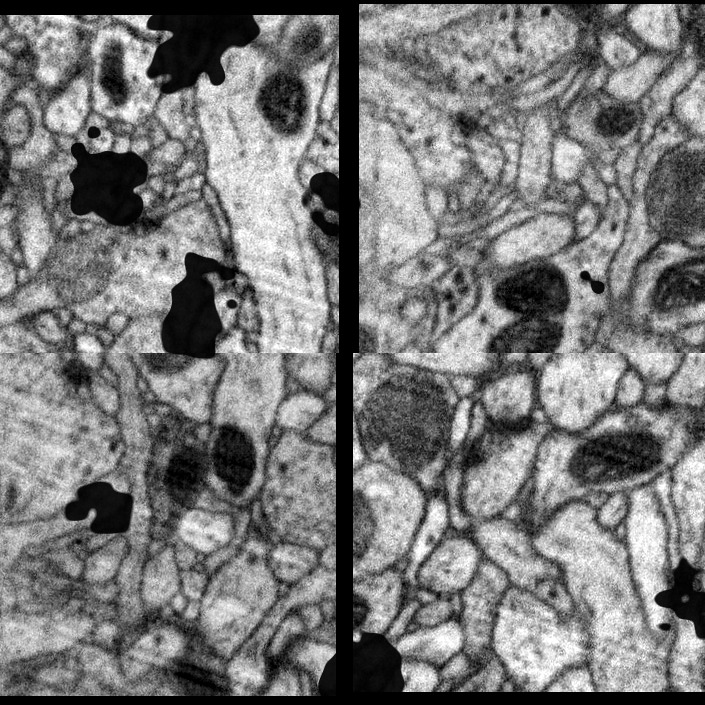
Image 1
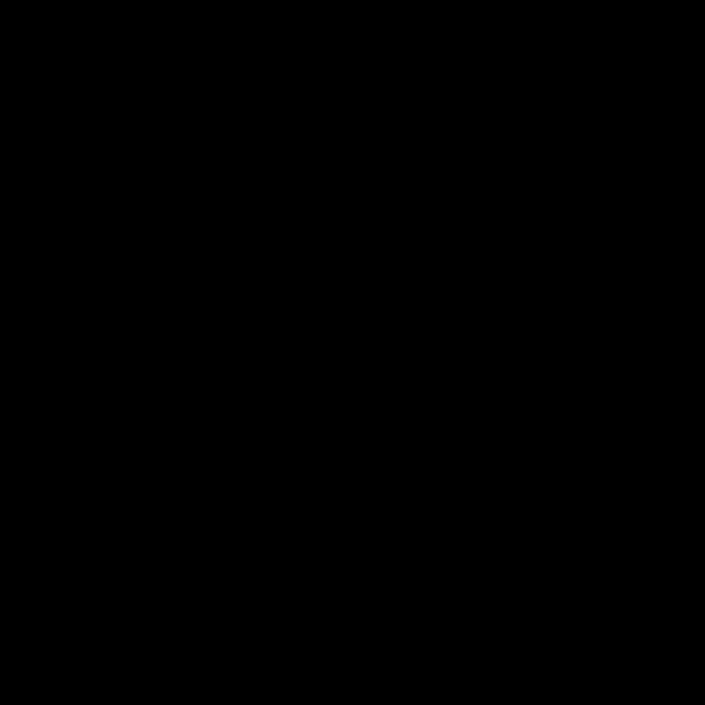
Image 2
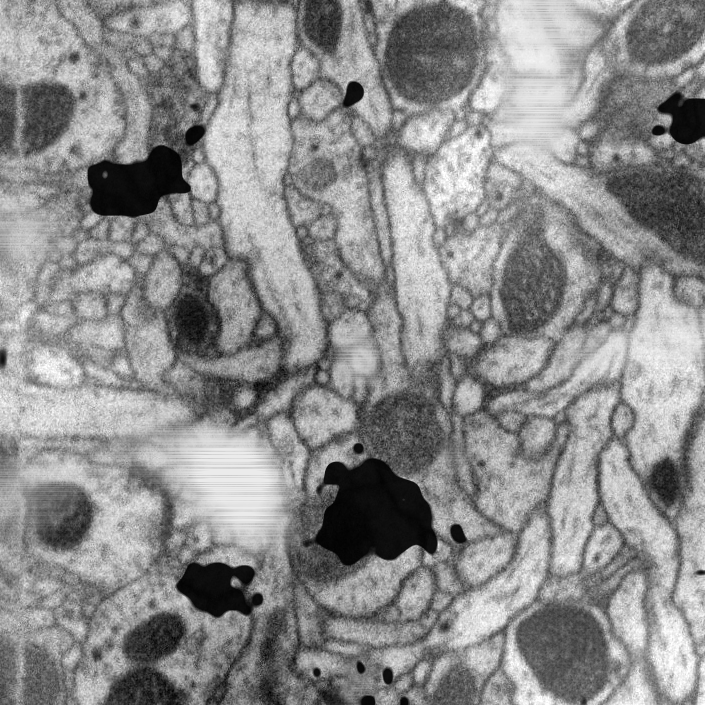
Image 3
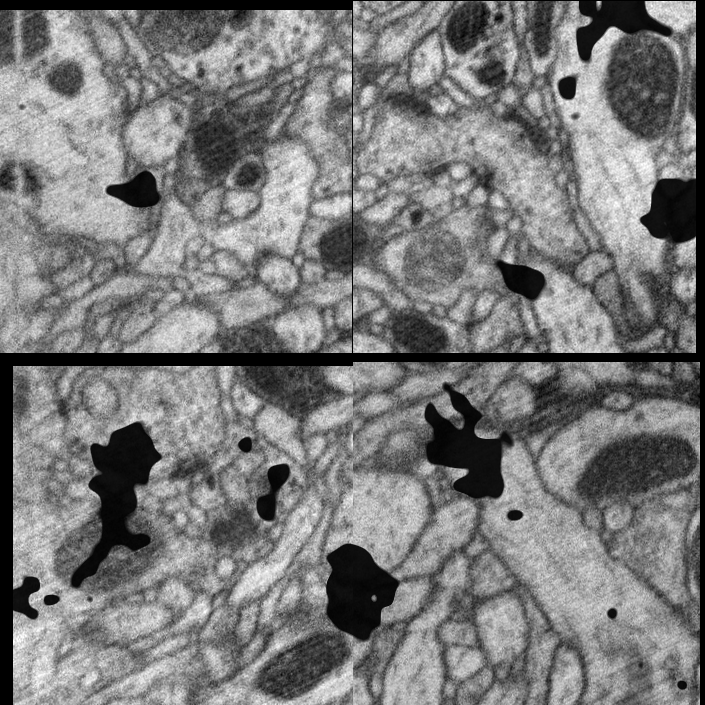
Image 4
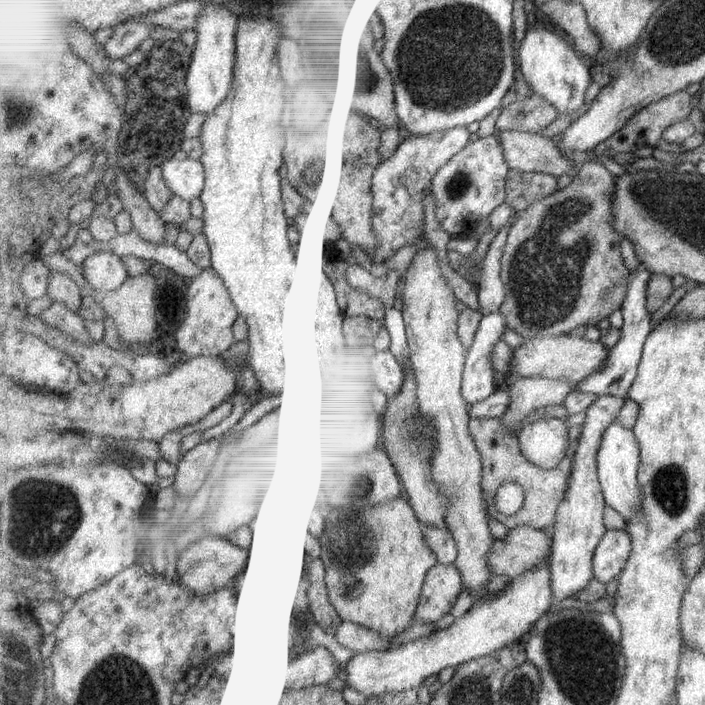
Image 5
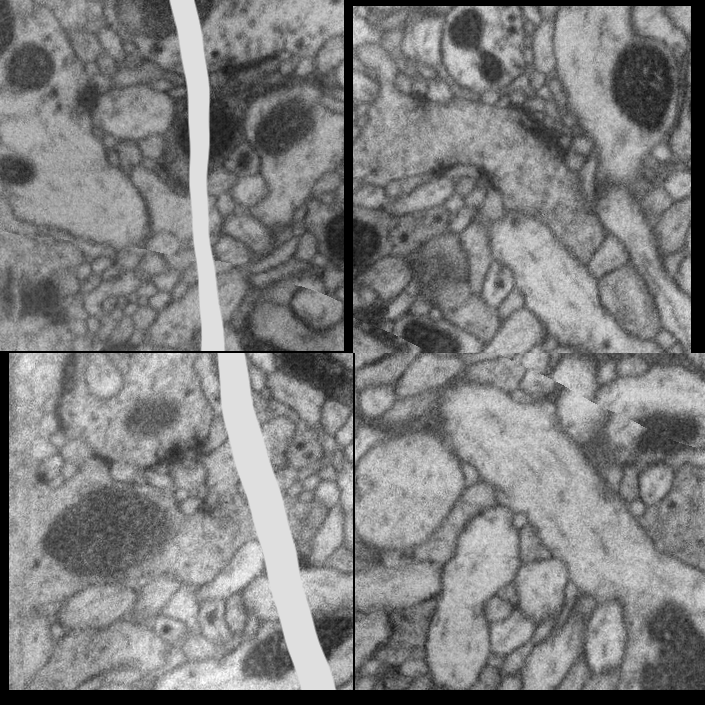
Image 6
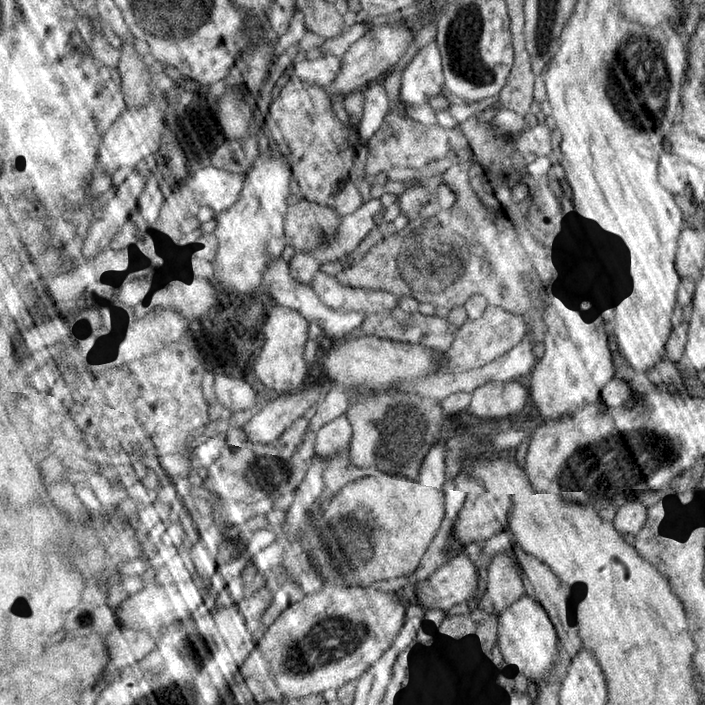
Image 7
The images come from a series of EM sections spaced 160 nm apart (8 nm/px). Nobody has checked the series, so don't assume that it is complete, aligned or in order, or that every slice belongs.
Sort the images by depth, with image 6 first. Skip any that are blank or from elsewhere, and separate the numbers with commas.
6, 4, 7, 1, 3, 5

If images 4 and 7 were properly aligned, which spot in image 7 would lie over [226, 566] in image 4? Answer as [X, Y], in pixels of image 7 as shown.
[227, 555]

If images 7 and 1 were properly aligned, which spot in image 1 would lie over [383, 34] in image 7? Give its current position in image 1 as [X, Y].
[29, 50]

